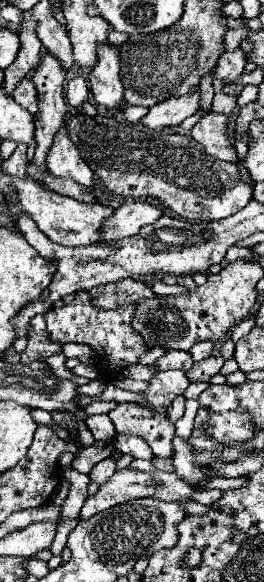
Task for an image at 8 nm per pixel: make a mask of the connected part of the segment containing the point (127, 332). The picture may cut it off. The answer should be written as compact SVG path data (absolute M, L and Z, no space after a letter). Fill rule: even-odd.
M76 291L74 301L56 309L50 309L46 319L46 333L48 339L54 343L84 343L90 345L96 353L96 369L104 379L110 379L116 375L116 371L134 365L140 361L140 357L150 351L150 345L146 339L134 331L132 319L136 315L136 305L126 305L118 309L98 309L92 305L92 299L88 291Z

